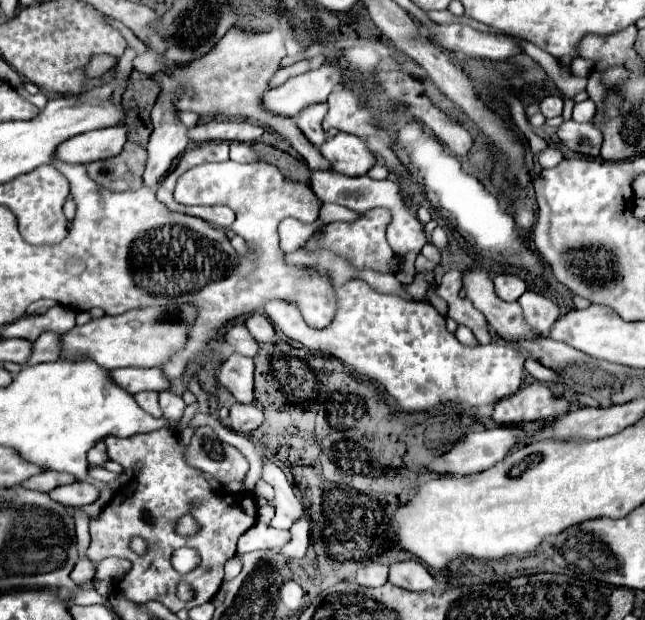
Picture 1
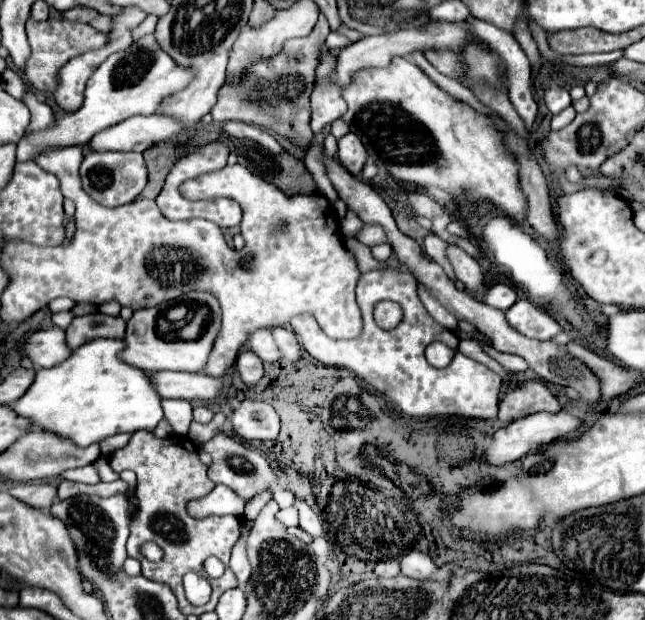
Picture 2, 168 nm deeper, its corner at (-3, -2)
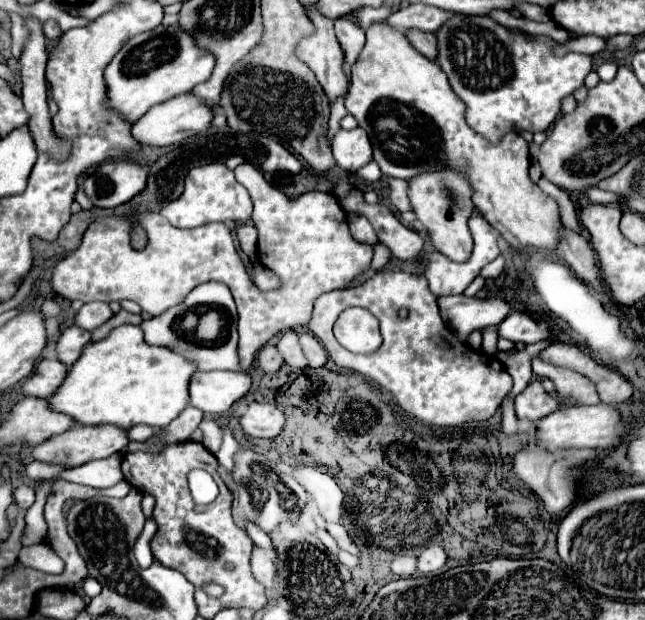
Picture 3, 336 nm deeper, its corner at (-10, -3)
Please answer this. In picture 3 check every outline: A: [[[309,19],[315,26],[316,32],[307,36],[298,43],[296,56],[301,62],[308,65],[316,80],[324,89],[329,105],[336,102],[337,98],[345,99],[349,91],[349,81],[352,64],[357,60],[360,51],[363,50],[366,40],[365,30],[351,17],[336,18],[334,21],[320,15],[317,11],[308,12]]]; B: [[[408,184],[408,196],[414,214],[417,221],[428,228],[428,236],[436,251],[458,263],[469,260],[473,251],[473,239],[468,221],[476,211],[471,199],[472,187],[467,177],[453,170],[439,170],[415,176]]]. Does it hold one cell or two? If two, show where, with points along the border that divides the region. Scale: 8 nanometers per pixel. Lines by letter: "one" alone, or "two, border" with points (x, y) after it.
A: two, border (333, 21), (335, 37), (343, 49), (343, 70), (349, 76)
B: one

